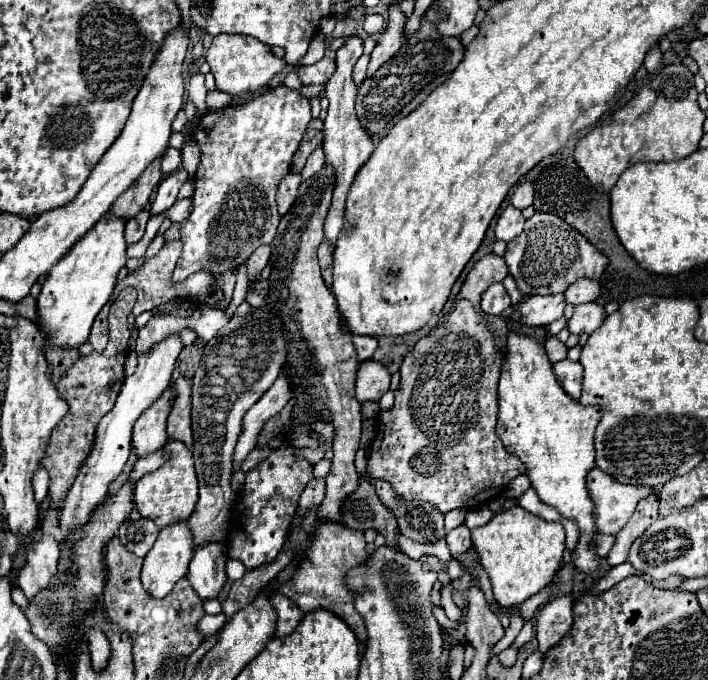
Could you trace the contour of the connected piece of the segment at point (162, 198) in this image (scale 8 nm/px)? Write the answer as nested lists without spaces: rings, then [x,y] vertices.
[[[178,168],[176,172],[172,172],[170,176],[166,176],[158,190],[156,190],[156,198],[152,202],[152,208],[150,212],[152,214],[160,214],[160,212],[166,212],[174,202],[176,202],[176,194],[180,190],[180,186],[188,180],[188,172],[184,168]]]

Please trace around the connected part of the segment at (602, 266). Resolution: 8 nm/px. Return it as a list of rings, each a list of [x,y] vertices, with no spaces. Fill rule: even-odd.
[[[540,212],[526,220],[524,232],[518,238],[508,242],[504,260],[522,294],[558,294],[580,278],[598,280],[608,266],[608,258],[576,228],[554,214]]]

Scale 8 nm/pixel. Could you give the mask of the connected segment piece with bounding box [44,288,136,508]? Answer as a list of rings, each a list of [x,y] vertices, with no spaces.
[[[126,288],[118,294],[118,298],[110,304],[110,314],[108,314],[108,336],[110,336],[108,346],[102,352],[92,352],[88,356],[80,356],[78,362],[64,374],[64,378],[56,386],[60,398],[68,402],[70,410],[64,416],[64,420],[54,428],[52,438],[50,438],[50,446],[48,446],[46,458],[44,458],[44,468],[50,474],[48,494],[52,496],[54,508],[62,508],[66,492],[68,492],[70,484],[74,482],[78,468],[82,464],[82,458],[86,458],[86,454],[92,448],[96,422],[100,422],[102,416],[112,410],[118,390],[122,388],[122,382],[126,378],[124,376],[124,360],[126,360],[128,340],[130,340],[126,316],[132,312],[134,302],[136,302],[134,288]]]

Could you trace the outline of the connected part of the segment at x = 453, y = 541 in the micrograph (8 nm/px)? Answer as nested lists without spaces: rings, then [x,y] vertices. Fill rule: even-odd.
[[[462,524],[462,526],[454,528],[454,530],[446,536],[446,542],[448,542],[450,554],[456,558],[456,556],[464,554],[464,552],[472,546],[472,540],[470,540],[470,530]]]

